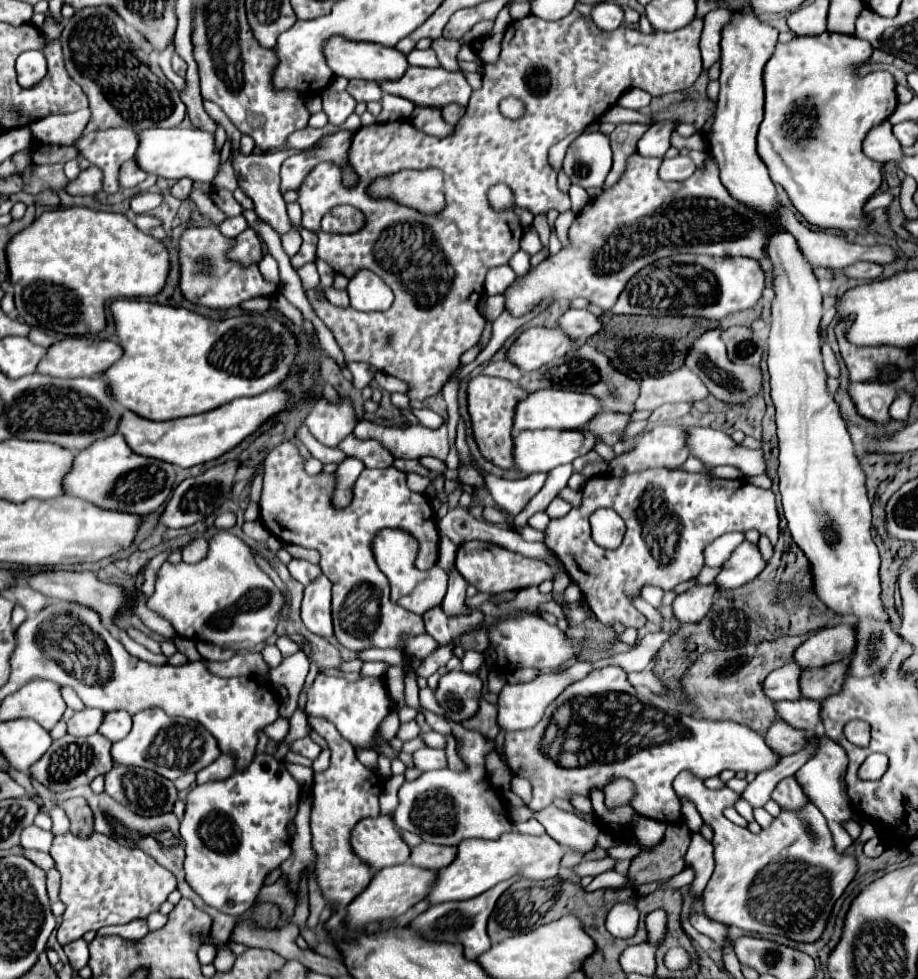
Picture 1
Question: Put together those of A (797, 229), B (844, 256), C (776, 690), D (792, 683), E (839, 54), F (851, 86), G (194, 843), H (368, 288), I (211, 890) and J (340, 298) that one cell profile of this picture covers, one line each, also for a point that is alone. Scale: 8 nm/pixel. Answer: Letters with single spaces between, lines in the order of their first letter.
A B
C D
E F
G I
H
J

